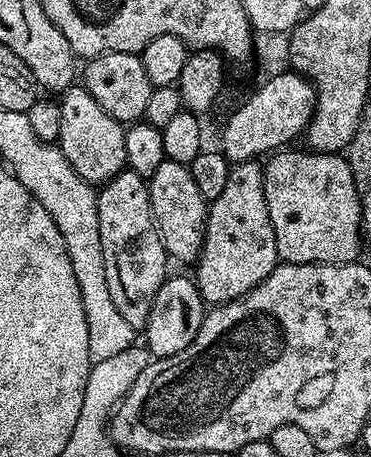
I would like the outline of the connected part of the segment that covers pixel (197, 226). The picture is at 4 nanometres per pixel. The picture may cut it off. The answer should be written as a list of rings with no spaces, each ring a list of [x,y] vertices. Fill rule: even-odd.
[[[166,160],[163,164],[159,164],[159,168],[155,168],[153,177],[148,179],[148,183],[151,212],[165,245],[165,253],[174,263],[196,263],[205,239],[207,201],[196,188],[189,167]]]

